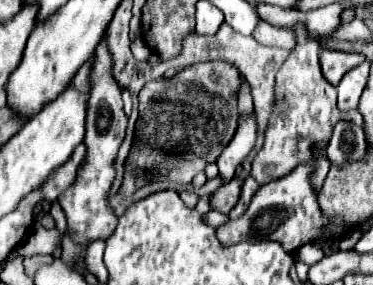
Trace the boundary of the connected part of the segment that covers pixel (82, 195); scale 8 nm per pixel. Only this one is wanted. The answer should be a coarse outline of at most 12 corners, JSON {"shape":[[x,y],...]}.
{"shape":[[105,38],[95,50],[87,154],[57,202],[79,246],[117,228],[109,206],[127,116]]}

